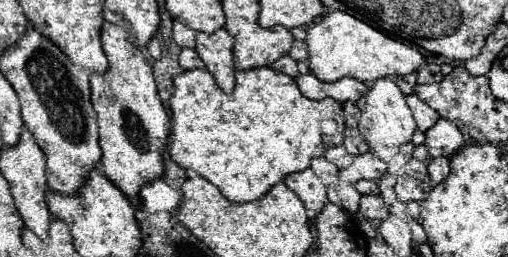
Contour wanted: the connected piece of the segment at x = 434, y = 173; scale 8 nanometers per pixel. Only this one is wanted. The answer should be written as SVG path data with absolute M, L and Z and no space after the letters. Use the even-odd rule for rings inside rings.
M435 157L427 169L429 169L429 177L433 179L433 183L441 183L449 175L449 159L447 157Z

